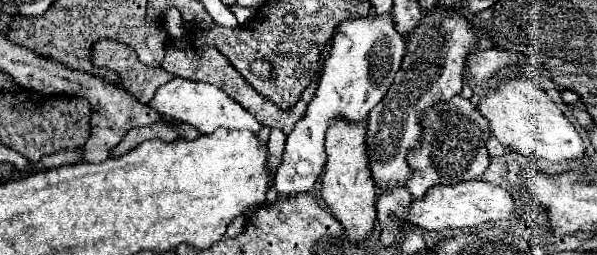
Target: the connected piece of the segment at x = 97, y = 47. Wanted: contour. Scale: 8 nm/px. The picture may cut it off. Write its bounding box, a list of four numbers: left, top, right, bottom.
[92,41,172,103]

